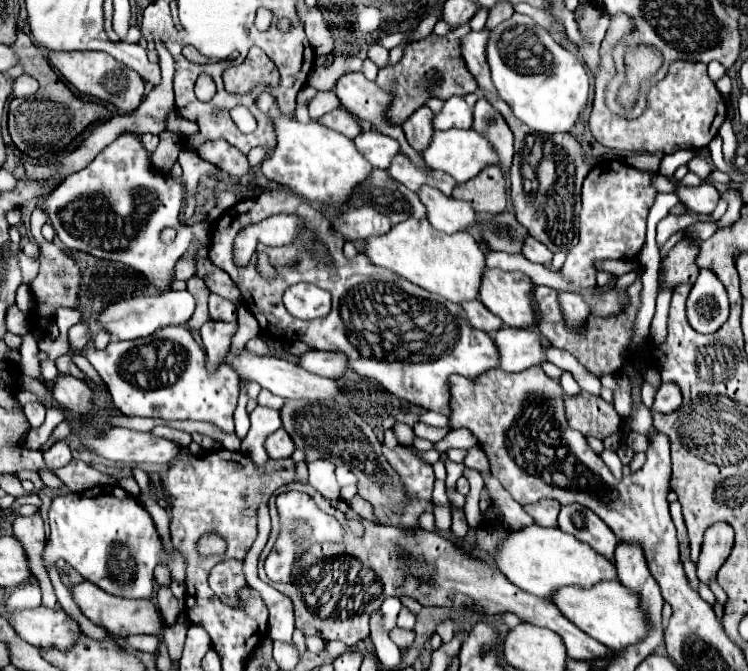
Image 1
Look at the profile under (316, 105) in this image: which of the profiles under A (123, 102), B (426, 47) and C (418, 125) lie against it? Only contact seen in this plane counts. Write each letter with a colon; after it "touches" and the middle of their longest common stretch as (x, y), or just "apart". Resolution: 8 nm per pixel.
A: apart
B: apart
C: apart

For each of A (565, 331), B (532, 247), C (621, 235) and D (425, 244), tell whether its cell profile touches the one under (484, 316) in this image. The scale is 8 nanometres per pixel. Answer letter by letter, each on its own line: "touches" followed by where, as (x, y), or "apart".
A: apart
B: apart
C: apart
D: touches (468, 300)

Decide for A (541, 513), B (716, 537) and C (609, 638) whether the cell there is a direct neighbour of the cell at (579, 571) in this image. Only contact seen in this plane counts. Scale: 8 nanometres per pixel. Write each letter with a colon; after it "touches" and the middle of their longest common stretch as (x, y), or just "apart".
A: touches (544, 526)
B: apart
C: touches (581, 585)

